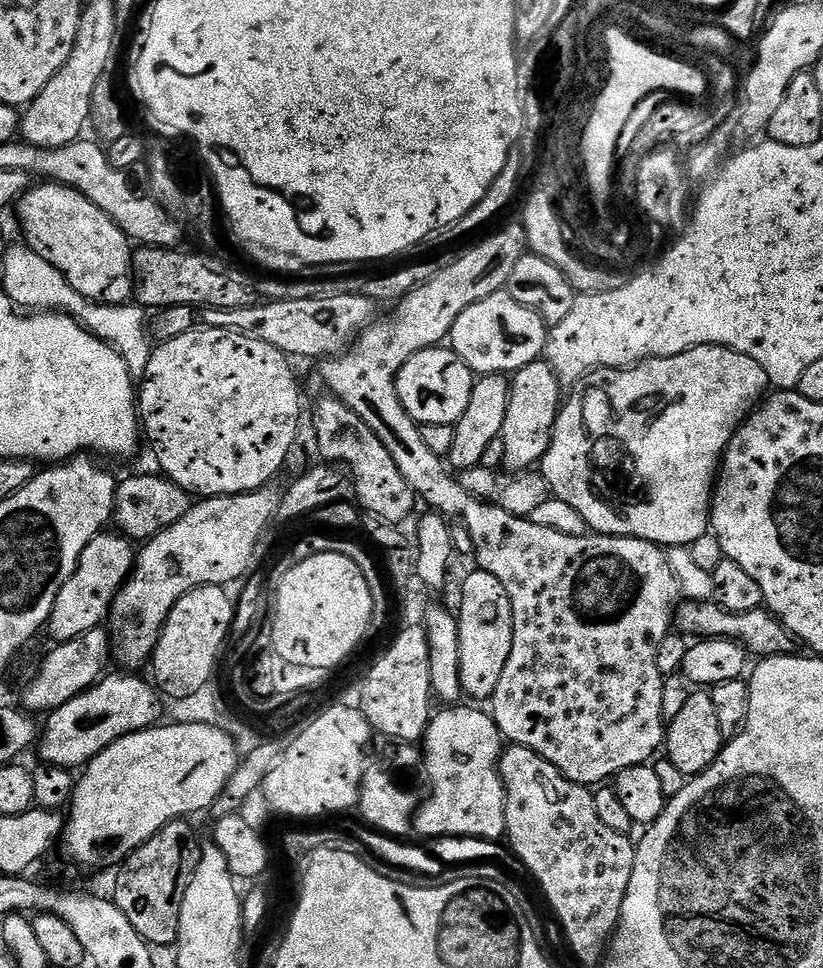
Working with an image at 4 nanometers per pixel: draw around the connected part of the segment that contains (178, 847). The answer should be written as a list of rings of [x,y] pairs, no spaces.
[[[183,819],[162,826],[154,838],[146,841],[141,848],[134,849],[117,871],[120,873],[116,876],[116,905],[126,918],[130,918],[130,926],[138,930],[140,937],[157,949],[176,943],[182,898],[200,861],[202,840],[196,837],[195,830],[188,824],[191,823]]]

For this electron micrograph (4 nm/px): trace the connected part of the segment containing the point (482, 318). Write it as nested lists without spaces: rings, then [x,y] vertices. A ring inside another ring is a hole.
[[[501,290],[490,294],[490,298],[482,298],[482,302],[474,302],[474,306],[466,306],[466,310],[458,314],[458,322],[452,327],[450,347],[477,377],[502,376],[514,374],[522,370],[522,366],[530,366],[530,362],[541,359],[549,331],[549,325],[530,310],[530,306],[514,302],[510,293]]]

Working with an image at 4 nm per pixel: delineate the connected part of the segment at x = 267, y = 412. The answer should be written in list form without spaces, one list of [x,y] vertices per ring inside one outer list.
[[[215,326],[197,327],[173,340],[157,343],[146,366],[146,374],[138,384],[138,411],[143,435],[152,443],[152,452],[160,463],[159,471],[185,488],[190,494],[200,498],[210,496],[240,496],[244,492],[256,492],[271,485],[272,479],[280,472],[280,467],[288,460],[292,447],[296,444],[296,431],[300,428],[300,384],[292,373],[293,361],[282,350],[270,346],[270,342],[258,342],[258,338],[246,336],[242,332],[232,332],[228,328]]]

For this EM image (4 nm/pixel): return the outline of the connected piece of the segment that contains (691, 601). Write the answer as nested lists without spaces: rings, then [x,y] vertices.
[[[688,598],[675,609],[674,624],[684,634],[697,632],[695,635],[700,638],[733,640],[756,658],[791,656],[798,648],[797,641],[788,631],[787,626],[763,607],[750,610],[746,614],[738,614],[737,612],[727,612],[721,604],[715,602],[701,602],[696,598]]]

